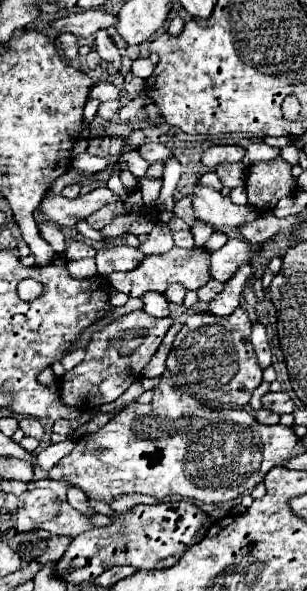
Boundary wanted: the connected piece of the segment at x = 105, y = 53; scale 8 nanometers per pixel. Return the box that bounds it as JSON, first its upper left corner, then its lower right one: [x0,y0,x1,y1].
[95,30,121,74]

